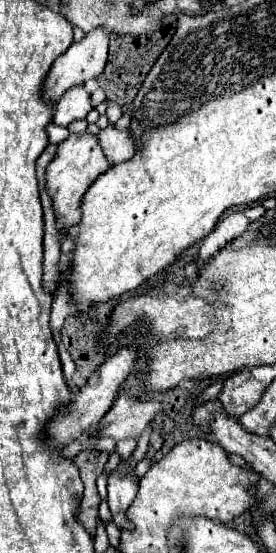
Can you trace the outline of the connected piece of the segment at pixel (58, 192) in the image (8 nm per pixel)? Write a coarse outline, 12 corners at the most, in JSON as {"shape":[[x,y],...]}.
{"shape":[[88,131],[46,169],[56,221],[80,221],[82,195],[112,163]]}

